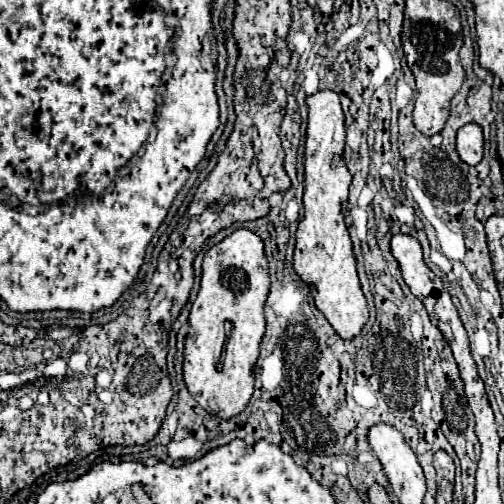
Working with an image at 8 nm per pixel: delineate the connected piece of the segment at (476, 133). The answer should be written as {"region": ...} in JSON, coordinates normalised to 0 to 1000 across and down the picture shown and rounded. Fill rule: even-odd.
{"region":[[[929,244],[909,256],[905,300],[909,300],[913,315],[929,327],[948,327],[956,319],[960,272],[956,272],[956,256],[944,244]]]}

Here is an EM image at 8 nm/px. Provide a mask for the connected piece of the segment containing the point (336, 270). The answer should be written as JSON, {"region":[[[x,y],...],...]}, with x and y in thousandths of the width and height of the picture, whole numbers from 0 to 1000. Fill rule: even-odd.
{"region":[[[631,181],[607,196],[607,208],[611,260],[603,323],[603,435],[591,442],[587,458],[583,538],[607,565],[615,565],[631,617],[643,621],[663,657],[679,673],[698,673],[730,637],[730,609],[706,546],[698,478],[683,446],[690,367],[698,359],[698,347],[679,319],[687,276],[683,224],[675,216],[675,192],[663,181]]]}

